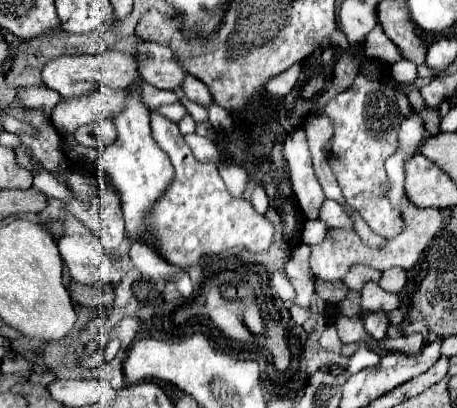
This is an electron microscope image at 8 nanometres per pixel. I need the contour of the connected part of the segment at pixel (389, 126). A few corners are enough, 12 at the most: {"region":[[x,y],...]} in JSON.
{"region":[[358,76],[326,104],[328,162],[376,234],[398,236],[384,162],[412,114],[396,86]]}

